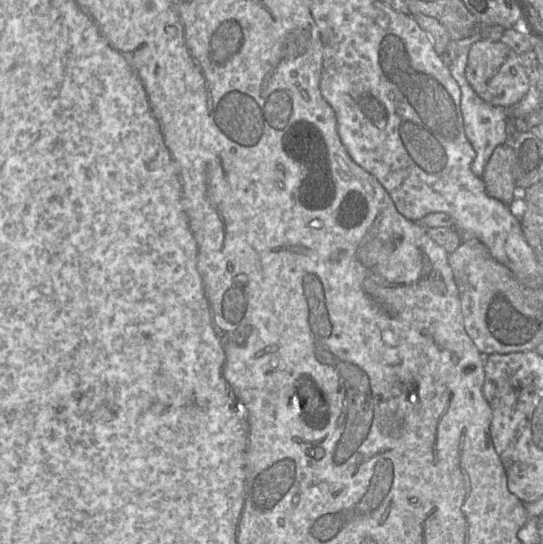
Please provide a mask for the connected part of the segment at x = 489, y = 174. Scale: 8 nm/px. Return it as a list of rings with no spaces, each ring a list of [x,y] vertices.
[[[508,144],[497,146],[485,165],[482,180],[486,193],[509,206],[514,199],[514,153]]]

